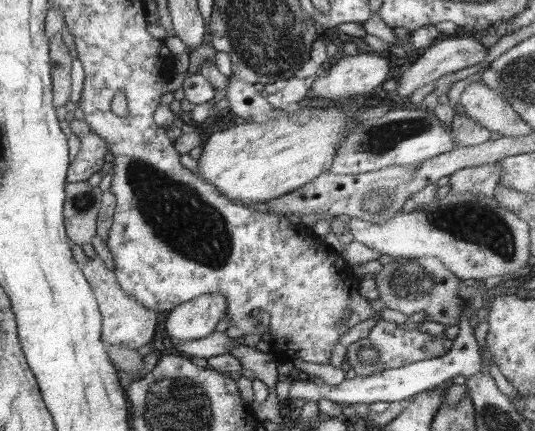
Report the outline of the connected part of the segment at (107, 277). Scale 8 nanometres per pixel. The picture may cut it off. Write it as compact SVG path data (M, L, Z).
M98 255L95 257L86 256L82 270L90 282L95 298L99 299L100 309L103 310L103 340L112 345L123 345L130 349L138 349L149 343L158 327L157 311L144 308L132 296L128 296L127 291L124 291L120 286L118 278L114 277L114 271L109 271Z

